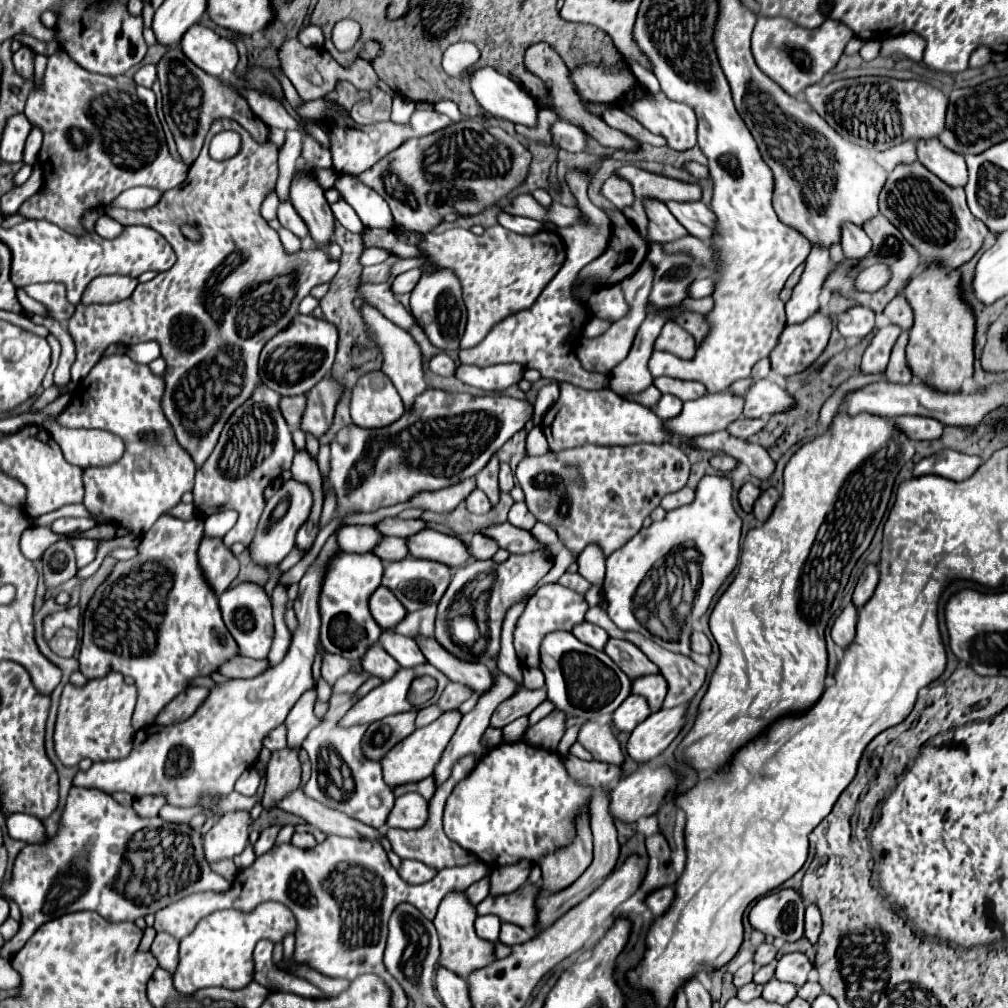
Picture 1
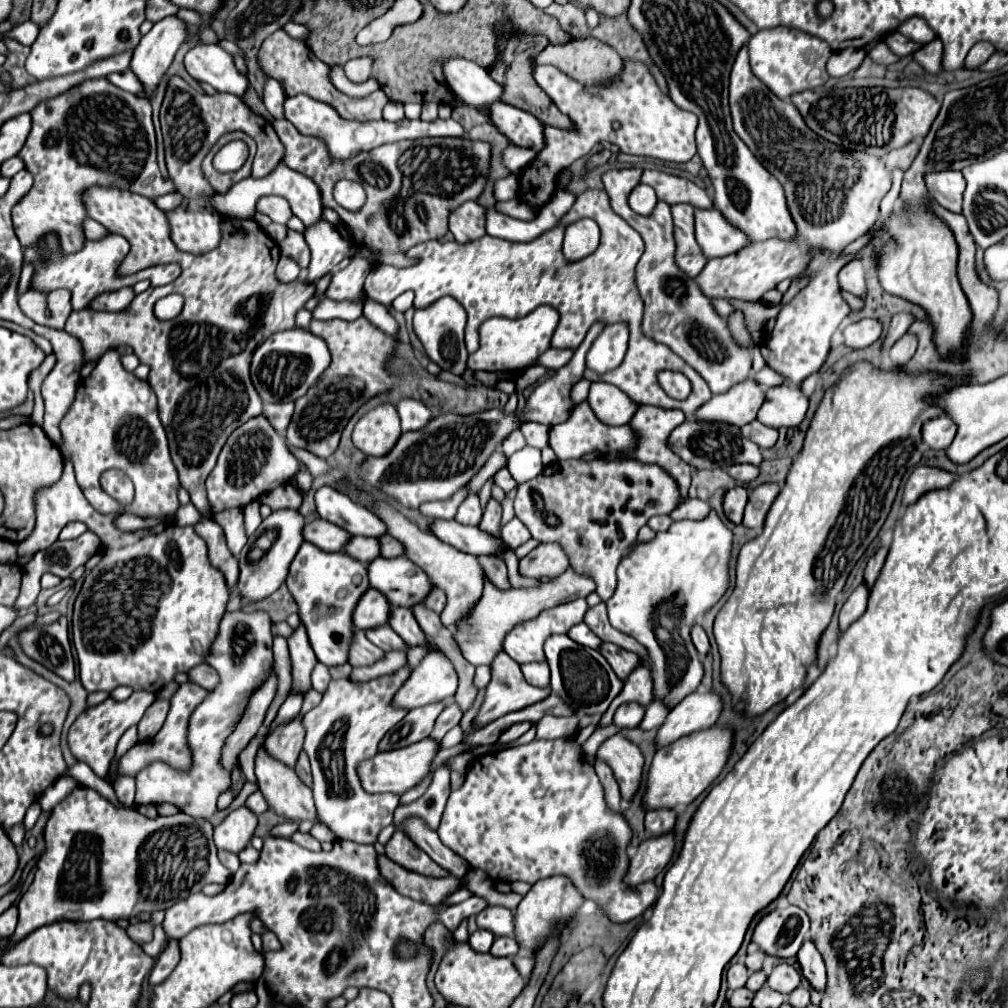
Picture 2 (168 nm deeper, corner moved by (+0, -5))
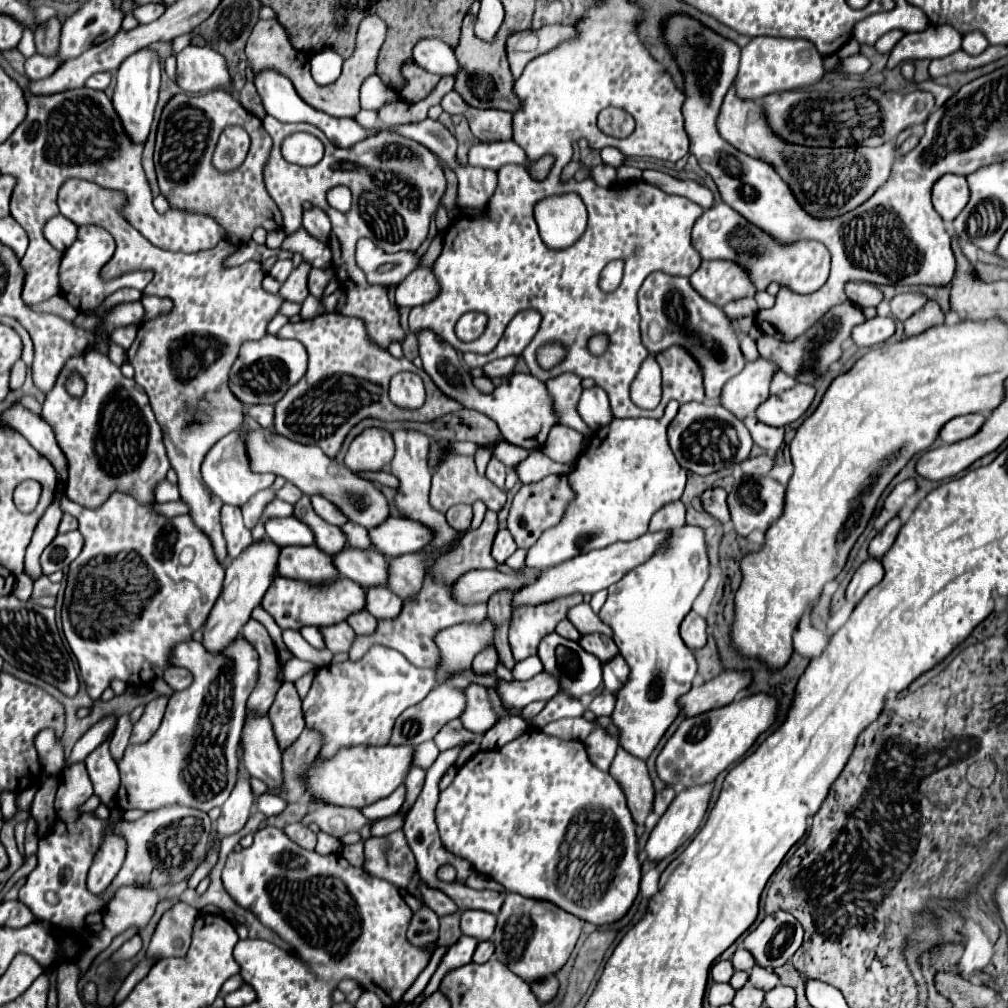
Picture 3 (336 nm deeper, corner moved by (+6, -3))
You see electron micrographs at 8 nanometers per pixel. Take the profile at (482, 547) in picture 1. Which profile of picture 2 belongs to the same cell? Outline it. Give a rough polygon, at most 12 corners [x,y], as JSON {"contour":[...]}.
{"contour":[[481,555],[487,579],[501,591],[511,587],[503,561]]}

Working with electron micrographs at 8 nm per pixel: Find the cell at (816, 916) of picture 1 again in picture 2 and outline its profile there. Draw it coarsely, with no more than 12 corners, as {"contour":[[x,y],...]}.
{"contour":[[811,941],[797,953],[803,977],[825,993],[825,965]]}

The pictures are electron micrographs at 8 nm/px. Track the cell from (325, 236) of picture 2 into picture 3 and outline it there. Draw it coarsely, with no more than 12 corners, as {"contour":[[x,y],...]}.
{"contour":[[303,261],[281,285],[285,301],[303,303],[313,265]]}

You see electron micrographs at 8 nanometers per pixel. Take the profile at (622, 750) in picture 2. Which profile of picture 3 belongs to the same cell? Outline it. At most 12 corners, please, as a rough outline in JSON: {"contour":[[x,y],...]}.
{"contour":[[619,747],[609,775],[623,787],[633,821],[653,805],[645,761]]}

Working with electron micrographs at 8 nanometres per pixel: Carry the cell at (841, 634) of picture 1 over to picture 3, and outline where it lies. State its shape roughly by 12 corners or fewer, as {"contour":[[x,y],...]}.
{"contour":[[869,557],[853,575],[845,599],[859,603],[883,579],[883,565]]}

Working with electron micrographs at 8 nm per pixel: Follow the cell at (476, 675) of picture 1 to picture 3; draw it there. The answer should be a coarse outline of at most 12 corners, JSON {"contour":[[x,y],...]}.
{"contour":[[389,587],[367,589],[365,609],[379,621],[397,619],[403,601]]}

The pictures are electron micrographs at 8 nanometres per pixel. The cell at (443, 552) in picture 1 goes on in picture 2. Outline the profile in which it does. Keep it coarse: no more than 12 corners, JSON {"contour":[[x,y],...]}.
{"contour":[[383,535],[377,537],[381,557],[403,555],[399,541]]}

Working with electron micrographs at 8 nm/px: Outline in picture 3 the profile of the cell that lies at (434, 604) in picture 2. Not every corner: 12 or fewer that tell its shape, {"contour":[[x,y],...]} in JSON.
{"contour":[[487,511],[453,551],[429,569],[431,579],[453,583],[469,569],[497,569],[491,555],[497,513]]}

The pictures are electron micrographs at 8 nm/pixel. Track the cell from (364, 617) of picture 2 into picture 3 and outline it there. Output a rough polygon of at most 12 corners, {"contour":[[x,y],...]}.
{"contour":[[275,577],[261,607],[281,629],[335,625],[365,609],[365,589]]}

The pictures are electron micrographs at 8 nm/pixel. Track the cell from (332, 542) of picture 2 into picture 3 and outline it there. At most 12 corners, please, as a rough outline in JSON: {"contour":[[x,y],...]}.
{"contour":[[297,517],[267,521],[269,539],[285,545],[315,545],[313,531]]}

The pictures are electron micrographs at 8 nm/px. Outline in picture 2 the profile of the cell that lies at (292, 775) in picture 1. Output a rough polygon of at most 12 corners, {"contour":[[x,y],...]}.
{"contour":[[303,715],[277,725],[265,749],[295,767],[303,749]]}

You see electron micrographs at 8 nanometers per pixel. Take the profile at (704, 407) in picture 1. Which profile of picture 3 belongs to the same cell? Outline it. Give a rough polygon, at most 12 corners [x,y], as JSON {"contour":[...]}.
{"contour":[[759,357],[729,379],[719,403],[745,419],[769,397],[777,365]]}

